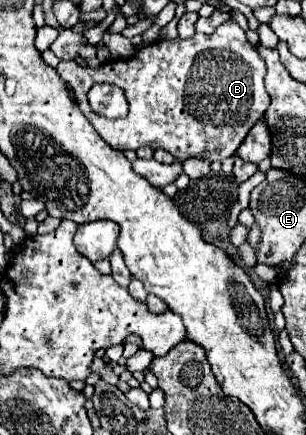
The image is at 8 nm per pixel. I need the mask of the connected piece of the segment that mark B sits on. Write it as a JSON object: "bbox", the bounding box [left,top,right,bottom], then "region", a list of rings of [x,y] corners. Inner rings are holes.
{"bbox":[57,19,269,163],"region":[[[233,19],[225,21],[211,35],[195,33],[189,39],[153,41],[131,59],[115,59],[99,67],[61,61],[57,73],[73,91],[83,115],[111,147],[119,151],[137,151],[145,145],[165,149],[181,163],[189,157],[201,157],[205,161],[233,157],[245,135],[269,107],[269,95],[263,83],[265,61]],[[95,83],[121,87],[129,101],[129,115],[109,121],[93,112],[87,93]]]}

